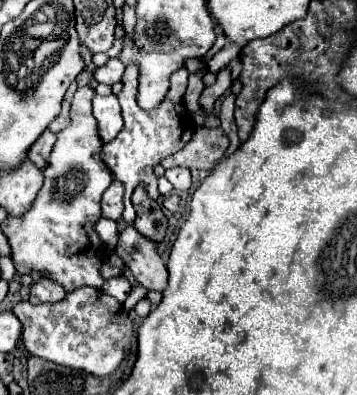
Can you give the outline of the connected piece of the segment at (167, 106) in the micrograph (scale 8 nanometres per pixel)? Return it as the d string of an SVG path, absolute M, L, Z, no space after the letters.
M130 62L126 66L126 72L124 72L124 78L122 78L122 92L118 94L118 100L120 100L120 106L122 106L122 116L124 116L124 128L120 130L120 134L104 144L102 148L102 158L104 162L108 164L110 172L114 174L116 180L124 182L126 186L126 194L124 194L124 204L126 204L126 210L124 210L124 220L128 224L132 224L134 220L134 206L132 206L132 194L134 194L134 188L138 186L146 186L148 190L148 196L150 198L160 198L160 192L158 192L158 178L154 174L154 166L160 164L166 156L178 152L182 146L186 146L186 142L190 140L192 132L188 128L184 128L178 112L176 112L176 104L184 98L184 92L186 92L186 70L178 68L176 72L172 72L170 76L170 90L168 94L164 96L164 100L152 108L152 110L142 110L136 102L136 92L138 92L138 80L140 80L140 66L136 66L136 62Z

